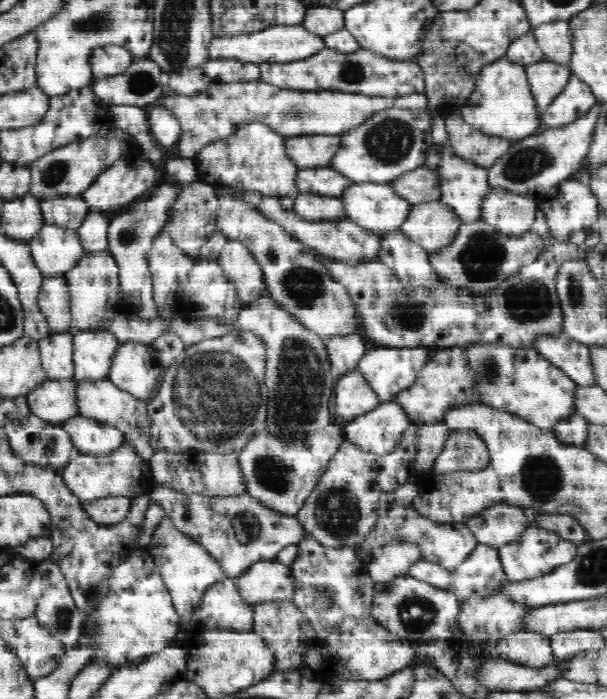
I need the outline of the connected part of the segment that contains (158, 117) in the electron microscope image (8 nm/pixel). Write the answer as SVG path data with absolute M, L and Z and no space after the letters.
M161 104L152 108L148 114L150 134L161 148L176 144L182 136L182 125L170 109Z

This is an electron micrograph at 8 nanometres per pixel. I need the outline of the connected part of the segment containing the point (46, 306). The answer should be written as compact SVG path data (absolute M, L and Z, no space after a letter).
M64 275L45 277L37 303L52 333L72 328L69 290Z

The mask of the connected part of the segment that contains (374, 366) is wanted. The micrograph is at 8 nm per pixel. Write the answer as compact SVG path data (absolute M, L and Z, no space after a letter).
M368 347L356 367L381 402L385 403L392 401L399 392L414 384L432 353L432 349L428 347Z

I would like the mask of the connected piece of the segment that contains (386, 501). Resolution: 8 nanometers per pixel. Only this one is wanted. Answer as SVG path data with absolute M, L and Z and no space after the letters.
M394 491L380 495L377 513L378 520L374 530L371 530L356 547L358 554L361 552L361 554L370 556L386 544L393 543L394 540L407 540L407 542L417 544L424 559L452 571L463 560L466 560L467 556L470 556L470 553L478 544L472 531L462 521L442 523L428 519L428 517L420 515L414 507L406 507L400 504L398 499L394 497Z

